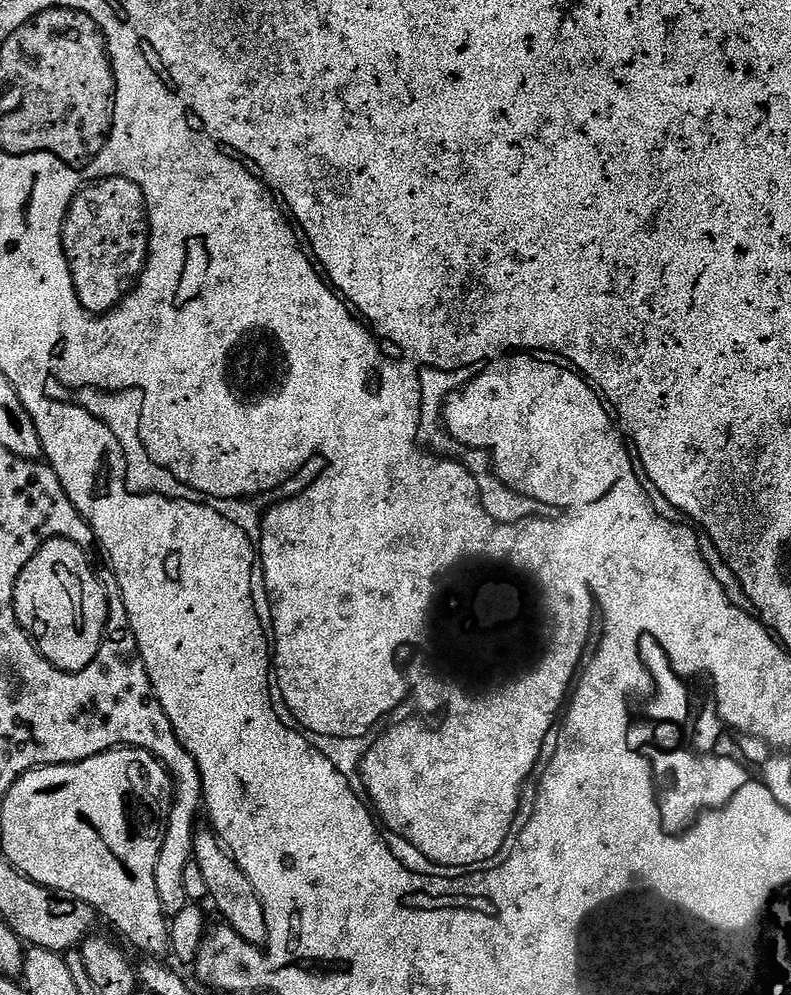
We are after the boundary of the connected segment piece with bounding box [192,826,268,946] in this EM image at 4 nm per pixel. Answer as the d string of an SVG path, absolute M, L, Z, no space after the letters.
M204 826L199 829L194 838L194 868L200 871L216 908L222 915L228 916L227 923L235 928L246 942L264 946L268 942L268 931L266 930L266 914L262 910L262 902L246 874L238 866L238 862L232 857L220 842L219 836L212 831L211 827Z

